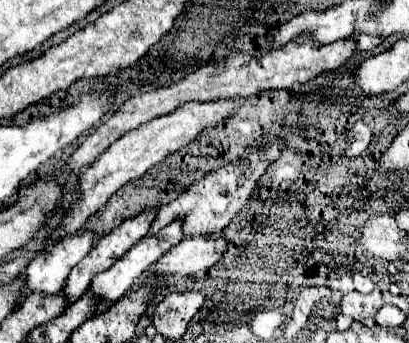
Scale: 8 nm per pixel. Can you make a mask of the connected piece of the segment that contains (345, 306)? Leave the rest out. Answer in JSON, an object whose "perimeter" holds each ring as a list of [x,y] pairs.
{"perimeter":[[[353,291],[341,301],[341,313],[353,317],[355,321],[363,323],[365,327],[375,327],[375,313],[383,307],[383,295],[381,291],[373,291],[369,295],[363,295],[359,291]]]}

